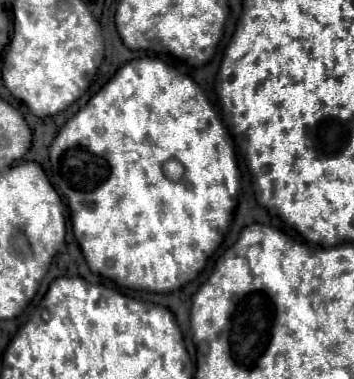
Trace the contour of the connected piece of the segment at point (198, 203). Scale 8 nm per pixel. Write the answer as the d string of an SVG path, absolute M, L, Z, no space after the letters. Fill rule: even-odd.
M143 57L143 59L133 59L133 61L125 63L115 73L115 77L109 83L105 83L99 89L99 93L95 93L89 99L89 103L81 109L81 113L71 117L61 127L61 131L57 133L57 137L55 137L53 145L51 145L49 157L51 157L51 165L53 165L53 179L57 183L57 187L59 187L59 191L67 199L67 206L69 211L71 211L73 233L75 233L77 243L81 245L81 251L83 251L83 257L85 257L89 269L93 273L99 273L99 275L107 277L107 279L113 279L117 285L125 285L125 287L131 287L131 289L153 291L153 293L171 293L175 289L183 287L185 283L193 281L201 273L201 269L205 267L209 257L221 245L221 241L223 241L223 237L225 237L225 233L229 229L229 223L233 220L236 197L238 196L236 193L240 188L233 141L229 133L227 133L227 129L223 127L220 115L207 101L207 97L201 87L191 77L183 75L181 71L177 71L175 67L167 65L161 59ZM169 159L177 159L179 163L183 163L185 175L183 175L181 181L171 181L171 179L165 177L163 165Z

